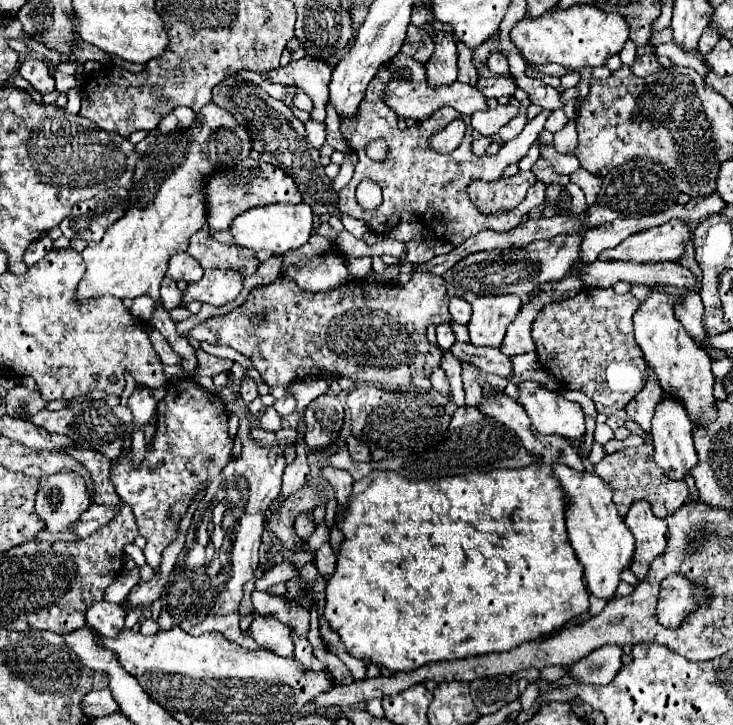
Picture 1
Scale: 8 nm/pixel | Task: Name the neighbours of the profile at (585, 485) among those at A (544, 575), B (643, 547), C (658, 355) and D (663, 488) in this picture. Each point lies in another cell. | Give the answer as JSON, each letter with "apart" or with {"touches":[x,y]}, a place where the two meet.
{"A":{"touches":[566,529]},"B":{"touches":[633,539]},"C":"apart","D":{"touches":[613,493]}}

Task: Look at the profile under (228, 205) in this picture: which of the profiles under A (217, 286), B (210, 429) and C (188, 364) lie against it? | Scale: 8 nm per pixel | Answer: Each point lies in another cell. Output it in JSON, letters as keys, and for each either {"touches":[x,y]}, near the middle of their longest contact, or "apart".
{"A":"apart","B":"apart","C":{"touches":[203,186]}}

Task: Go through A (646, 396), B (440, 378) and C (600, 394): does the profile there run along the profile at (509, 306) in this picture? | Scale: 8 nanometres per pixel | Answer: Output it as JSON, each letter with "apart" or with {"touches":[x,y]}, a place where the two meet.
{"A":"apart","B":"apart","C":"apart"}

